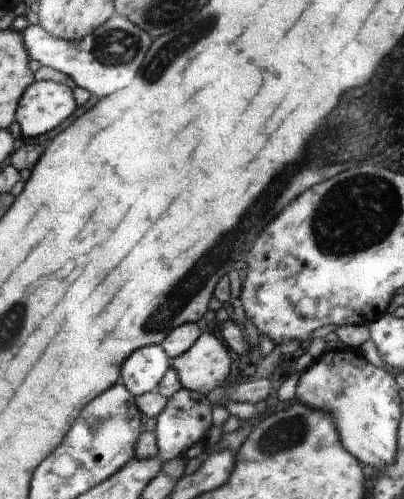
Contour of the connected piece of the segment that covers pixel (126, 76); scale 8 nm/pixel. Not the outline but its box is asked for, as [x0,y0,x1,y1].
[21,16,152,98]

